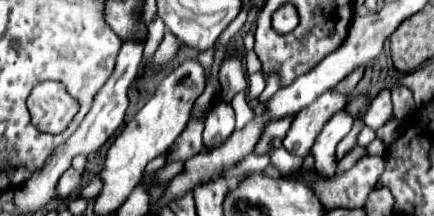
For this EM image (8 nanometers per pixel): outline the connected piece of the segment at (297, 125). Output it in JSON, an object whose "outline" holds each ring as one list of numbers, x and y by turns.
{"outline":[[326,91,322,97,318,97,310,107,302,109,294,119,288,129,288,135,284,137,284,147,290,153,296,153,300,157,306,157,310,147,314,145,314,139,326,125,326,121,342,111,348,103,348,95,338,93,338,91]]}

